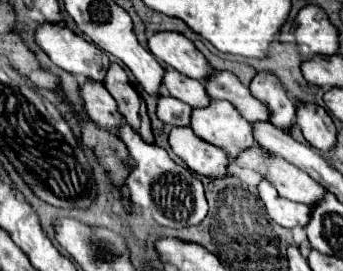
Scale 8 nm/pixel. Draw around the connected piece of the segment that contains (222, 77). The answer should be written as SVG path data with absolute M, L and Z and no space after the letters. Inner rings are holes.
M215 71L213 79L205 83L205 89L213 99L229 101L249 123L269 121L269 109L261 101L257 101L251 95L249 87L245 87L233 73Z

